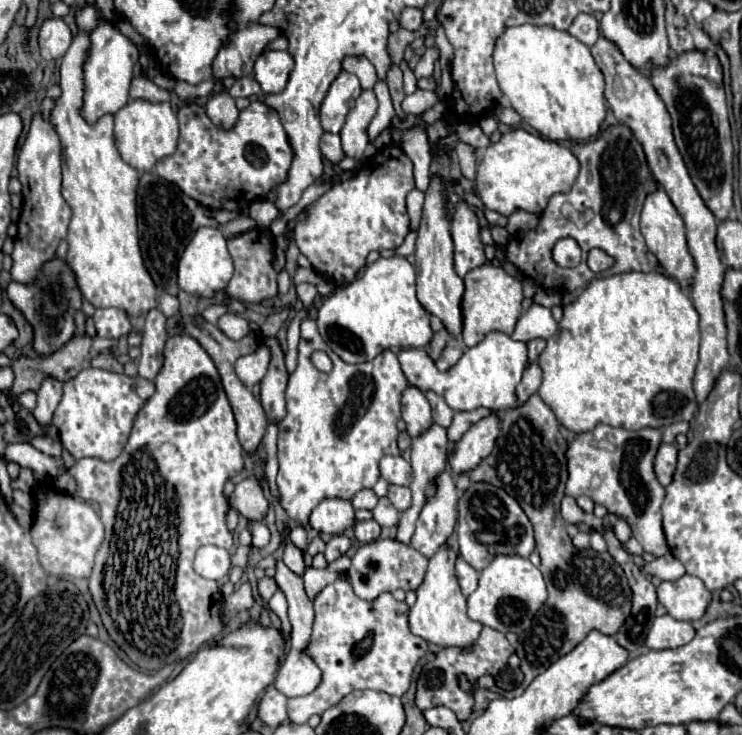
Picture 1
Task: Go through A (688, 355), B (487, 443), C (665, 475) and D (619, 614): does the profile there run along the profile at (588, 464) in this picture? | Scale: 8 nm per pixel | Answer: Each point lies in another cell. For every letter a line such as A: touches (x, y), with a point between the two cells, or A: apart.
A: touches (618, 427)
B: apart
C: touches (653, 468)
D: touches (567, 469)

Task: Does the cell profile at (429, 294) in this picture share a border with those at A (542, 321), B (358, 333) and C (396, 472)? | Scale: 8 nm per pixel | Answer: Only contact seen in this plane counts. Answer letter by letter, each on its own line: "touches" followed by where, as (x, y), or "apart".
A: apart
B: touches (416, 292)
C: apart

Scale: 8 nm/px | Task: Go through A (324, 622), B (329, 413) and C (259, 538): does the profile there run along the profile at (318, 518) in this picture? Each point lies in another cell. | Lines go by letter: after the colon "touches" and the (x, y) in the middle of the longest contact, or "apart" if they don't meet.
A: apart
B: touches (319, 503)
C: apart

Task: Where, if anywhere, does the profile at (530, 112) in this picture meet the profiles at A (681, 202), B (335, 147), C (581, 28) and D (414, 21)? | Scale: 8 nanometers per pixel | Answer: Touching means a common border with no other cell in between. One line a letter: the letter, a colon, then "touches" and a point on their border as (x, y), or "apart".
A: touches (603, 77)
B: apart
C: touches (577, 39)
D: apart

